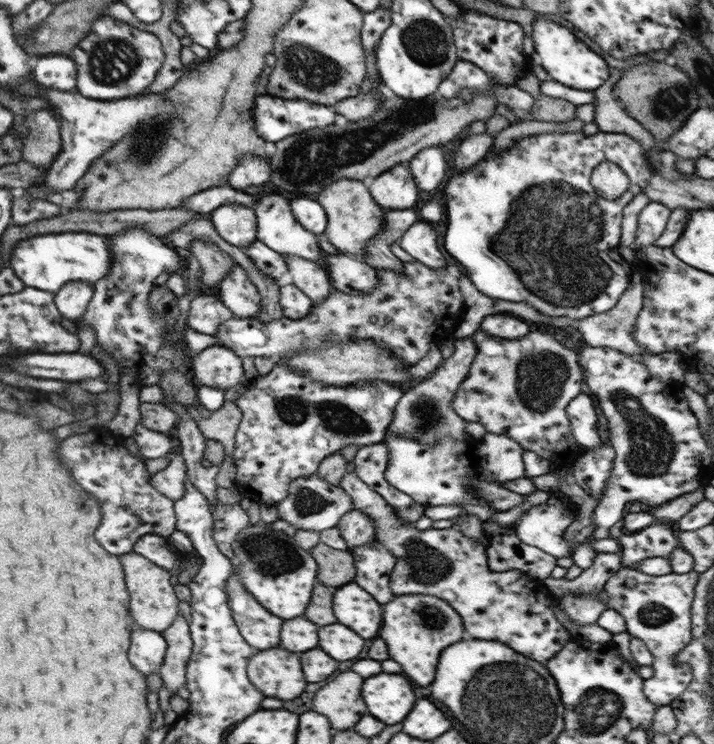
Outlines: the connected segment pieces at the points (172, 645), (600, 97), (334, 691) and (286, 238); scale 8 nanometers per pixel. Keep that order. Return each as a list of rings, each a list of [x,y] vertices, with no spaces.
[[[178,614],[174,622],[161,634],[167,642],[167,649],[158,673],[164,686],[168,687],[172,694],[176,694],[178,688],[185,686],[186,665],[193,649],[189,621],[182,614]]]
[[[629,66],[618,69],[618,73],[609,75],[609,79],[593,92],[595,96],[593,122],[602,132],[628,134],[639,140],[646,151],[651,150],[652,147],[662,147],[662,144],[657,144],[650,132],[632,118],[623,109],[621,102],[614,97],[613,86],[628,68]]]
[[[356,672],[336,676],[330,684],[316,692],[312,710],[330,718],[332,728],[352,728],[364,714],[368,714],[360,694],[362,680],[364,678]]]
[[[272,192],[262,193],[252,208],[257,219],[257,240],[280,255],[292,255],[317,262],[324,266],[323,250],[319,246],[320,236],[305,230],[292,214],[290,200]]]

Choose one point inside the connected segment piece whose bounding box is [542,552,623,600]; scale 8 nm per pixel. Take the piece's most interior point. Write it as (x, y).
(592, 580)

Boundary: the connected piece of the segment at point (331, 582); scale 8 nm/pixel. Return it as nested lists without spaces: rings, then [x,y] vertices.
[[[320,541],[309,552],[315,558],[322,584],[336,589],[354,580],[357,568],[348,550],[338,550]]]

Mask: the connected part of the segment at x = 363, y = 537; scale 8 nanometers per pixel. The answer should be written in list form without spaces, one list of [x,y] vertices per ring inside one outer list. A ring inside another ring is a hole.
[[[354,508],[344,514],[338,528],[348,548],[357,548],[375,541],[376,529],[373,520]]]

